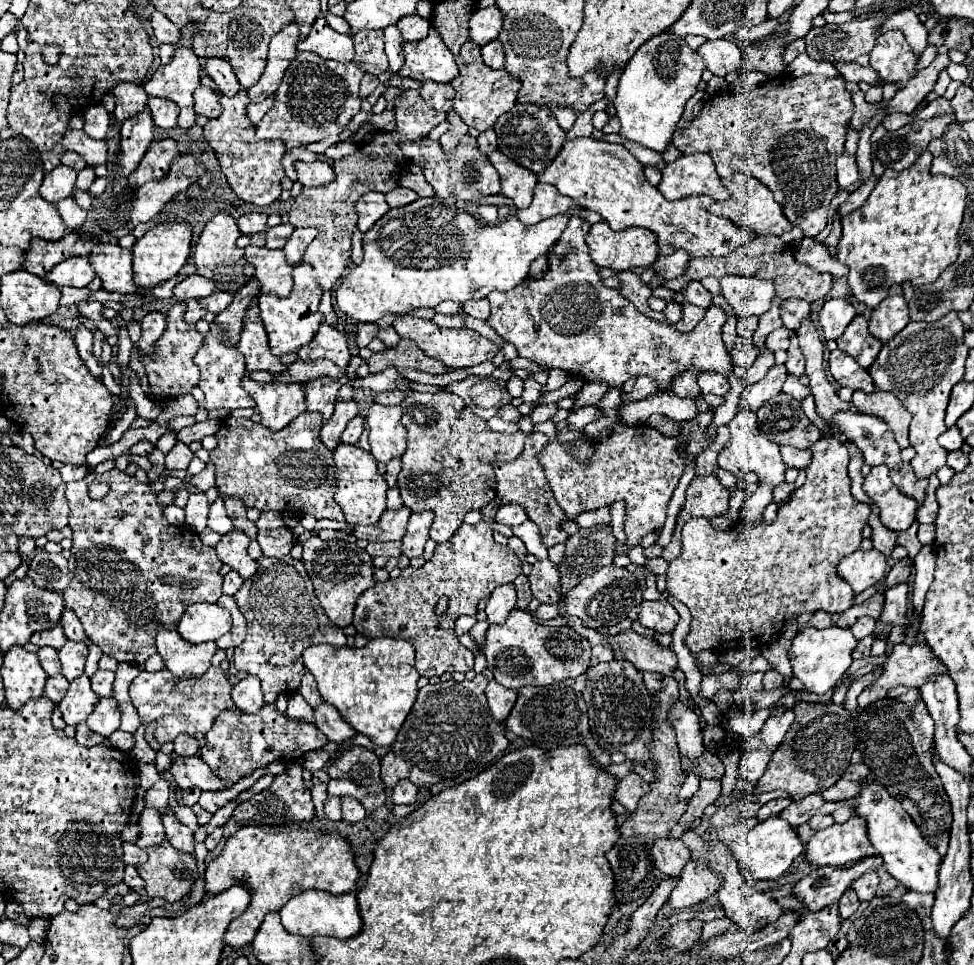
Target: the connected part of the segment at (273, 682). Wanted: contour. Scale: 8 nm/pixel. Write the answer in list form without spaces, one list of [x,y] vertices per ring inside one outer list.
[[[261,557],[257,559],[257,565],[257,573],[245,579],[239,593],[235,593],[237,607],[247,619],[247,637],[235,649],[233,661],[237,671],[259,677],[265,703],[275,703],[281,693],[295,693],[299,689],[301,673],[305,671],[301,653],[309,645],[329,643],[333,647],[345,647],[347,639],[343,639],[343,629],[335,627],[329,617],[325,617],[301,561],[291,557]]]

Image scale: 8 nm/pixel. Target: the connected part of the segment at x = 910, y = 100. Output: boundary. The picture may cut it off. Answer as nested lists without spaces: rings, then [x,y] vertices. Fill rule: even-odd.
[[[937,55],[935,61],[927,67],[927,69],[921,69],[909,83],[905,89],[897,91],[895,99],[889,101],[889,113],[893,111],[899,111],[899,113],[911,113],[935,87],[937,83],[937,77],[943,69],[947,69],[951,63],[949,55]]]

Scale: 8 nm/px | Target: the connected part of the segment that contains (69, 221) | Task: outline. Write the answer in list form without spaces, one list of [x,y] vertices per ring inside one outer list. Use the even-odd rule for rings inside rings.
[[[67,197],[67,199],[59,201],[59,203],[57,203],[57,209],[59,209],[65,225],[69,227],[69,231],[79,229],[79,227],[85,223],[85,219],[87,219],[87,211],[83,211],[83,209],[73,201],[73,197]]]

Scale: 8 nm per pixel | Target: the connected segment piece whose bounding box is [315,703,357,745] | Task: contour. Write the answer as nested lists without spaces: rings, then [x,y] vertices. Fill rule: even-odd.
[[[321,703],[315,709],[315,725],[317,725],[317,729],[321,729],[321,733],[327,735],[329,741],[339,743],[339,745],[357,735],[351,729],[351,725],[339,715],[339,711],[333,709],[329,703]]]

